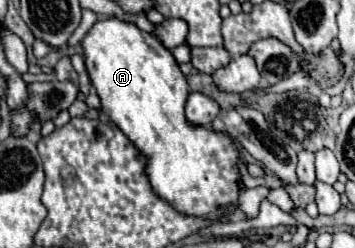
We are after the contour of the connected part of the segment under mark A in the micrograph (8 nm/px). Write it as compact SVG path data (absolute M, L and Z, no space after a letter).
M117 17L97 19L83 37L81 47L89 79L101 99L103 111L149 159L147 175L153 191L187 215L217 219L223 213L223 207L229 203L237 205L237 185L241 183L235 167L235 161L239 161L237 145L227 135L213 133L211 127L195 127L187 123L183 107L189 97L189 87L169 49L165 49L155 35L143 33L137 25Z

